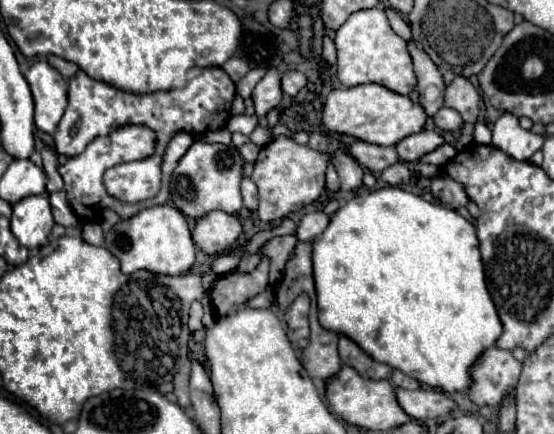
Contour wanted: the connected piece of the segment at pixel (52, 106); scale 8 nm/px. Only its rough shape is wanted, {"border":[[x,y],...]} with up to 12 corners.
{"border":[[38,59],[24,73],[34,123],[54,133],[66,111],[66,79]]}

